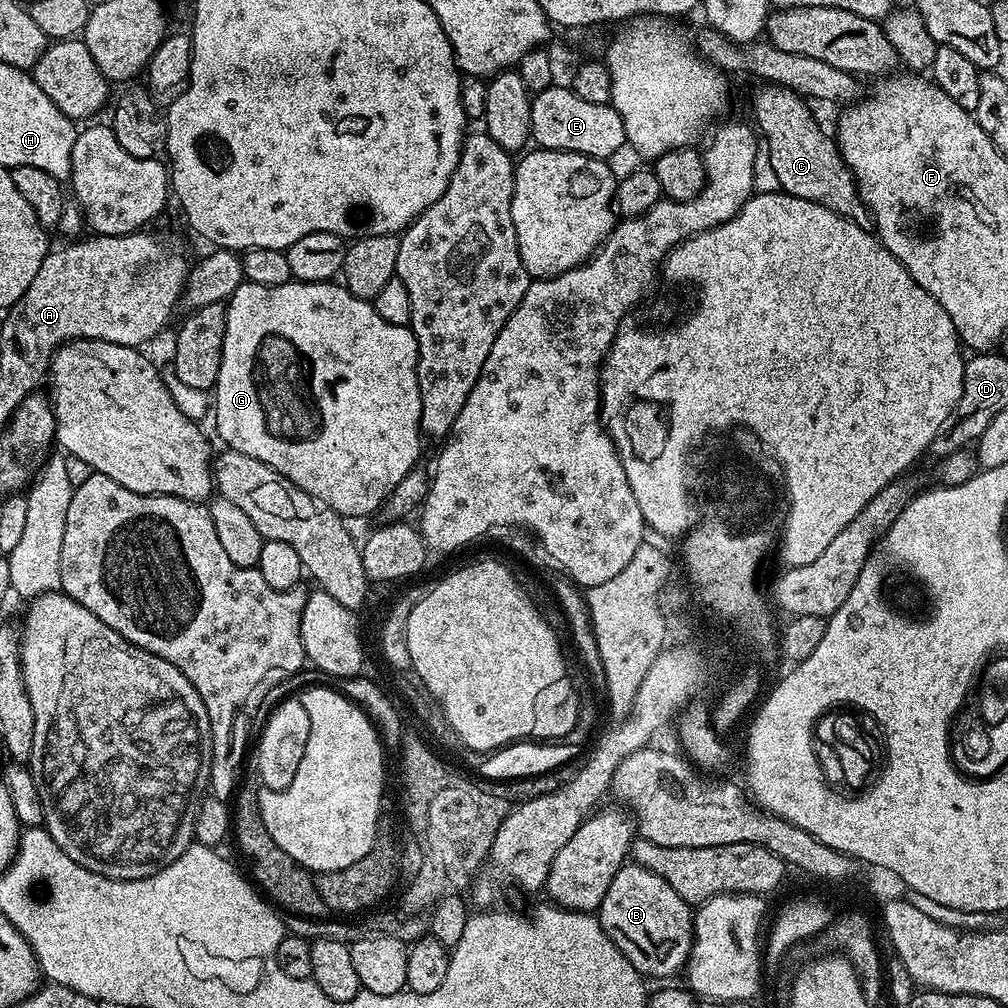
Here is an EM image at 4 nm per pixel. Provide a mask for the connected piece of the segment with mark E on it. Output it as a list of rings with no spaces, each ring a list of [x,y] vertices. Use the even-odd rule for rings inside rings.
[[[553,86],[535,93],[532,96],[532,113],[530,114],[532,123],[531,139],[541,148],[558,150],[559,152],[577,152],[583,156],[594,156],[597,158],[612,158],[612,155],[621,147],[625,147],[624,123],[622,118],[616,113],[616,109],[611,104],[595,104],[586,102],[574,94],[571,87]]]

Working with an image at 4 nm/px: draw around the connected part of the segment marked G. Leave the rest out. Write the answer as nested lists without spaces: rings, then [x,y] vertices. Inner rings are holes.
[[[243,282],[234,290],[231,299],[226,304],[228,317],[226,318],[226,338],[222,346],[222,366],[218,372],[218,382],[214,389],[214,416],[216,412],[216,432],[225,440],[227,447],[234,451],[240,451],[242,454],[250,455],[259,462],[265,463],[266,466],[272,467],[278,474],[284,475],[294,484],[298,486],[306,494],[313,497],[326,508],[332,508],[343,518],[351,518],[350,516],[368,516],[371,512],[379,513],[384,507],[385,500],[394,490],[394,486],[398,486],[398,482],[402,482],[402,478],[406,478],[406,474],[410,474],[413,468],[417,467],[420,456],[420,440],[422,441],[422,433],[420,430],[420,411],[422,410],[422,398],[418,390],[418,342],[413,334],[411,327],[403,328],[402,326],[394,326],[394,322],[386,322],[386,318],[380,317],[375,303],[358,298],[354,294],[350,294],[348,289],[336,282],[325,282],[322,284],[305,284],[303,282],[289,282],[282,286],[258,286],[257,284],[249,284]]]

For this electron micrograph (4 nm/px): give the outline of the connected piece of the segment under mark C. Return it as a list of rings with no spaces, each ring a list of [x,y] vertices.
[[[760,86],[752,96],[752,116],[759,135],[768,145],[768,160],[778,174],[783,191],[791,196],[818,200],[822,206],[842,214],[858,226],[871,229],[874,221],[856,191],[856,179],[840,157],[840,147],[831,135],[820,129],[812,117],[809,101],[783,86]]]

